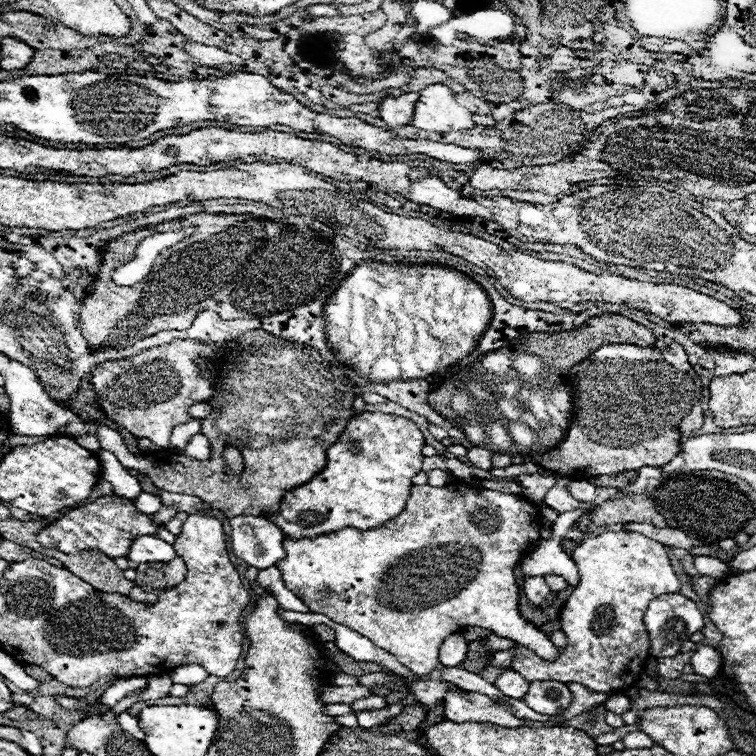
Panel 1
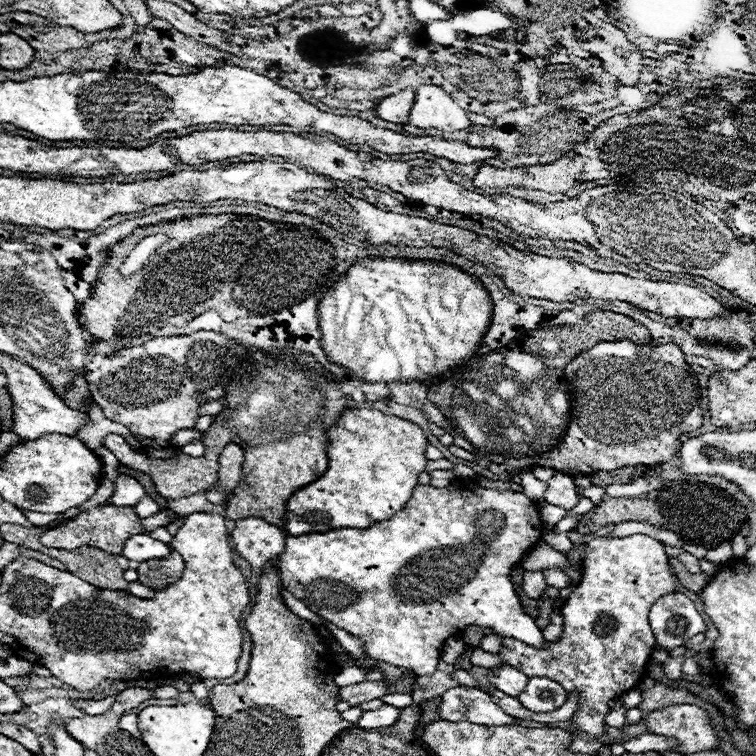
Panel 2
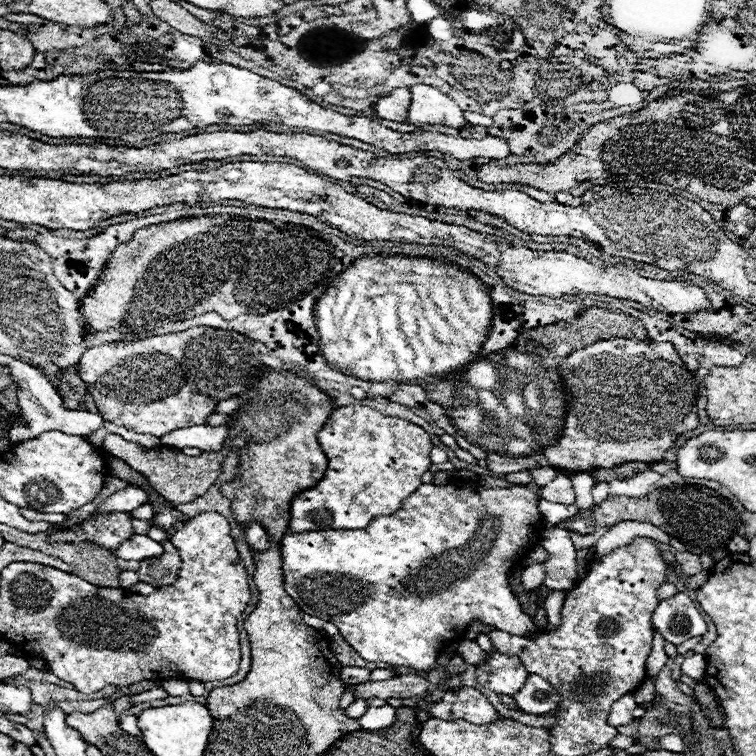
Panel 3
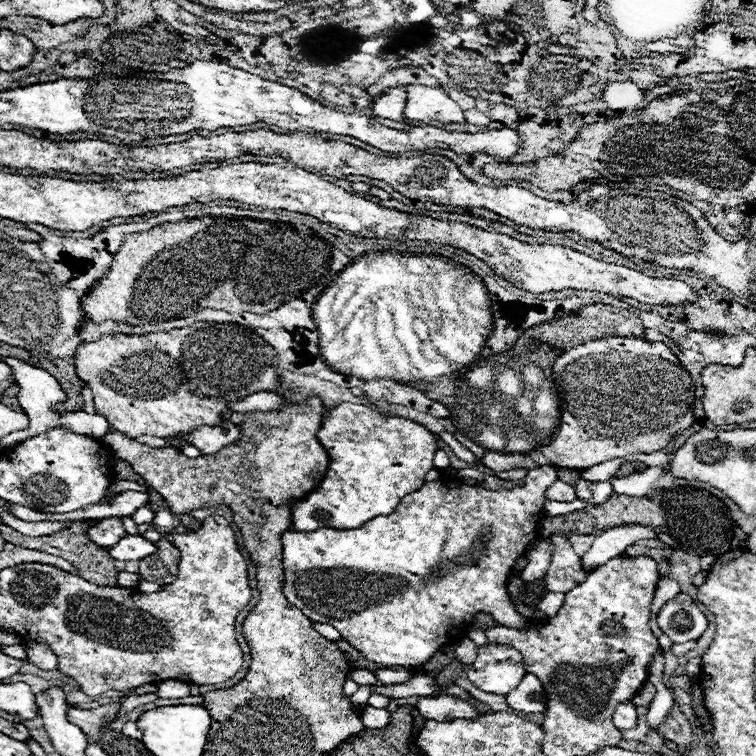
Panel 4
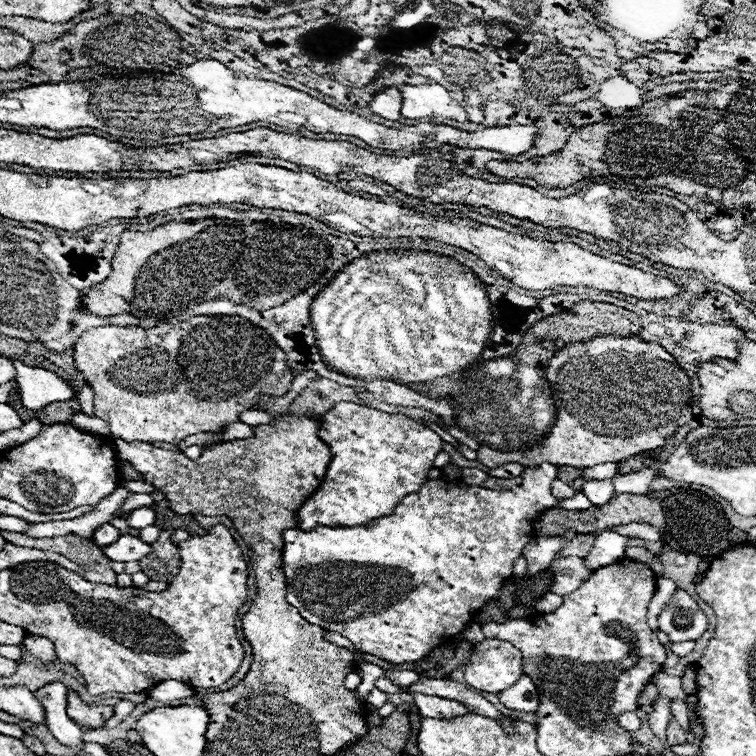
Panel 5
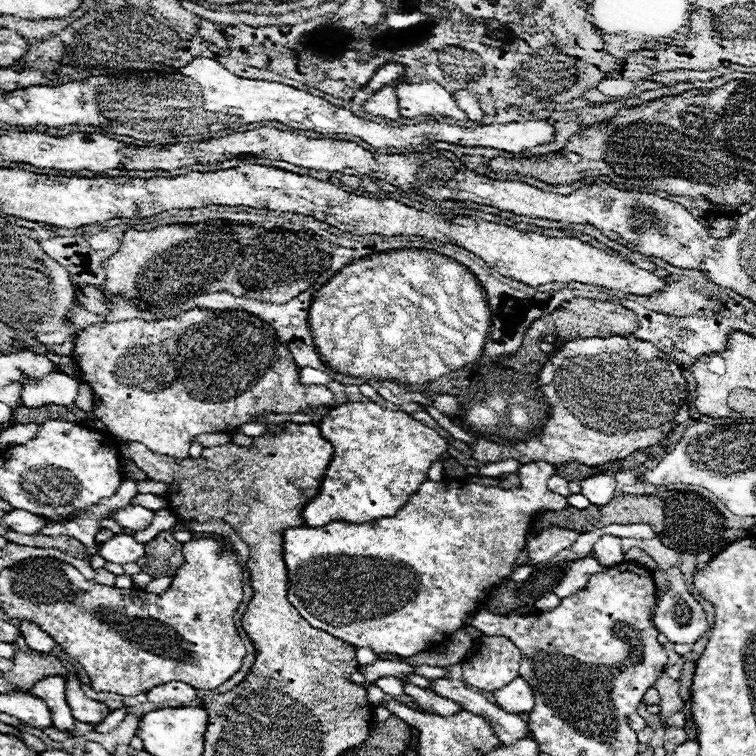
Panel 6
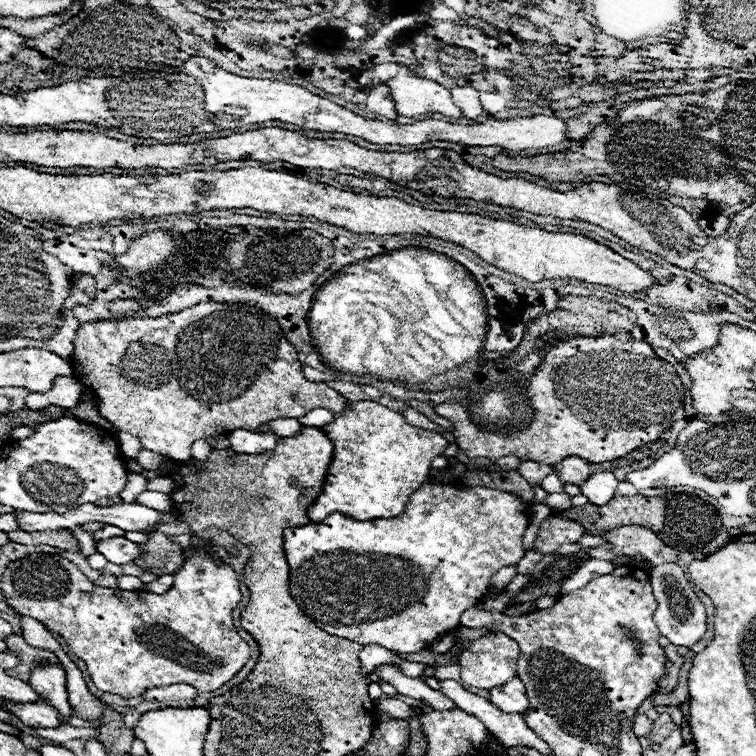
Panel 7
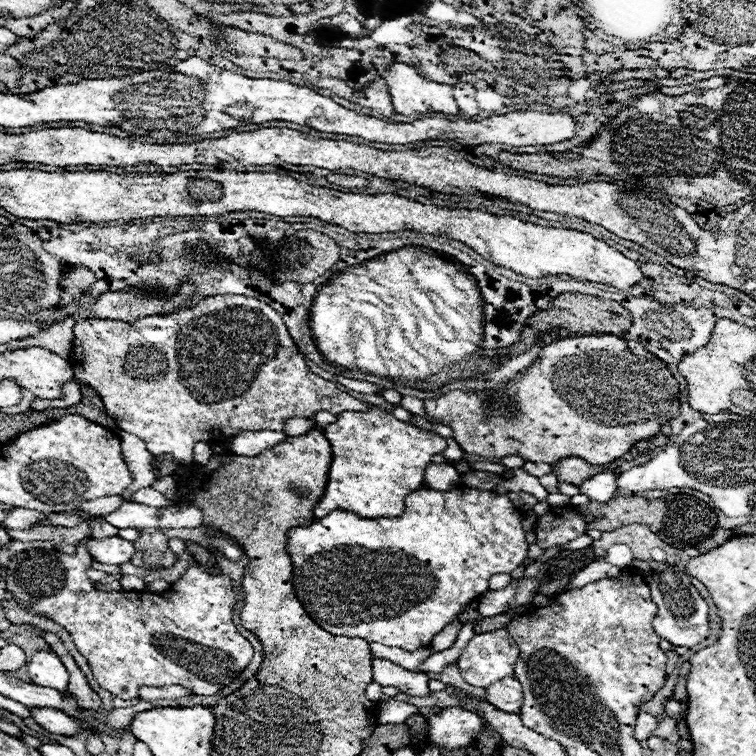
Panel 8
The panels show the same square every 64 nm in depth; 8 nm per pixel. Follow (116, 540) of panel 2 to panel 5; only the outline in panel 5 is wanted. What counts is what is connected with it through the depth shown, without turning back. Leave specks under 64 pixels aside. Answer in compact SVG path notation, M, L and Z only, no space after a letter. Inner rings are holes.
M102 524L102 526L94 532L94 544L96 544L96 546L106 546L106 544L110 544L110 542L116 542L118 536L120 536L120 534L118 534L118 530L116 530L114 526Z

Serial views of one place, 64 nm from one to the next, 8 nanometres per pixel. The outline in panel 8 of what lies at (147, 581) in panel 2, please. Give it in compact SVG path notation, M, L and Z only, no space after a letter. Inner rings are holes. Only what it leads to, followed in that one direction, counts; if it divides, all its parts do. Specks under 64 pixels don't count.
M142 532L134 544L132 564L146 570L170 568L176 560L176 554L168 550L168 538L162 532Z

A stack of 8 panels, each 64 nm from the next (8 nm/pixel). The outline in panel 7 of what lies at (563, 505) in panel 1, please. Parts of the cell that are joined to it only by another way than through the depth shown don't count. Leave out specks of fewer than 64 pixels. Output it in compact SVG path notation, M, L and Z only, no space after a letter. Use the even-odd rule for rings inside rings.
M548 474L542 482L542 488L546 490L546 492L564 492L564 488L562 488L562 480L556 476L556 474Z

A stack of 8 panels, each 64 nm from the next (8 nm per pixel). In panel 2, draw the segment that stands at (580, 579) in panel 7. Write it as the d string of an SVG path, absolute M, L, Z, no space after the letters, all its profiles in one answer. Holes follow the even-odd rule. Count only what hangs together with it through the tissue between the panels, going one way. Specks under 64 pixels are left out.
M550 530L550 532L542 534L542 542L550 544L554 550L558 550L562 554L572 552L572 542L570 542L570 538L568 538L566 532L554 532L554 530ZM546 568L544 574L546 574L546 584L552 588L560 590L560 588L568 588L572 584L570 576L562 568Z

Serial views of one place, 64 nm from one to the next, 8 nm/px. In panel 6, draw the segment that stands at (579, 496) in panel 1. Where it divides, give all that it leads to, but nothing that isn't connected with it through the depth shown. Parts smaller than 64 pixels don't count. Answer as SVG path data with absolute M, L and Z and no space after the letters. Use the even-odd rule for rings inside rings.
M596 474L580 482L582 494L590 500L590 504L606 506L614 498L616 480L610 474Z

